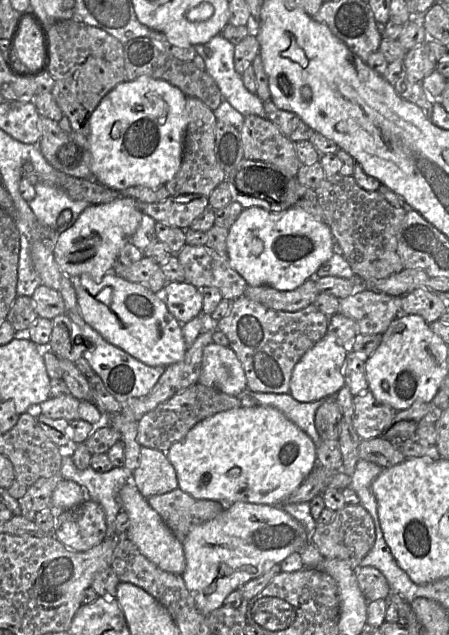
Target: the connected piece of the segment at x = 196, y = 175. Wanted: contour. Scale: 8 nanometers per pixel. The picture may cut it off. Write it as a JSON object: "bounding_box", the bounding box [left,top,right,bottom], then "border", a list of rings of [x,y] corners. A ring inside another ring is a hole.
{"bounding_box":[164,97,227,197],"border":[[[186,97],[188,124],[184,136],[182,163],[177,174],[164,187],[170,196],[199,194],[208,197],[223,181],[227,174],[217,162],[215,156],[215,125],[217,119],[213,110],[195,97]]]}

